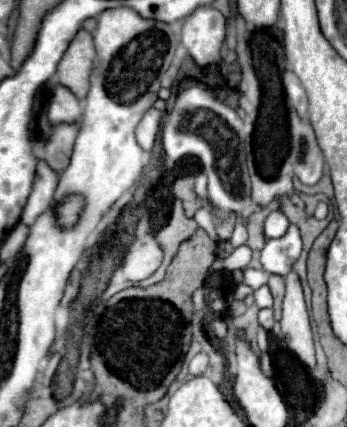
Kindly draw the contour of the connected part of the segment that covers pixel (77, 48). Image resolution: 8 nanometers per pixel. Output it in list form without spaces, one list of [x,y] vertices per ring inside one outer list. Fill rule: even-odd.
[[[79,30],[57,66],[57,82],[69,88],[77,98],[85,98],[89,92],[89,74],[93,58],[93,36],[85,30]]]

